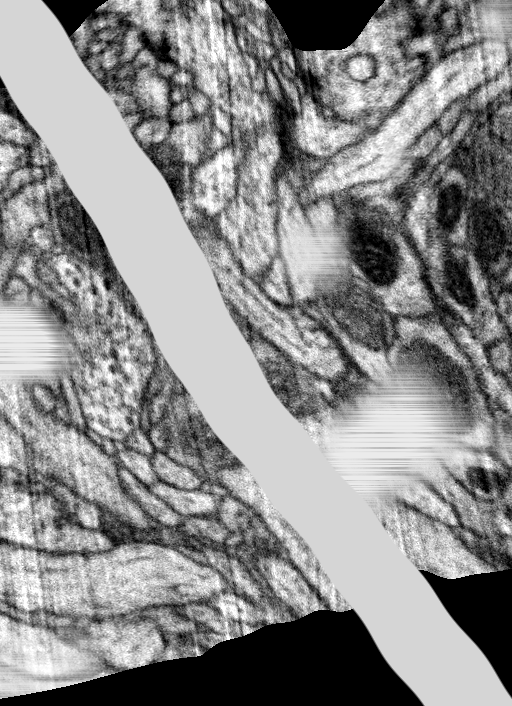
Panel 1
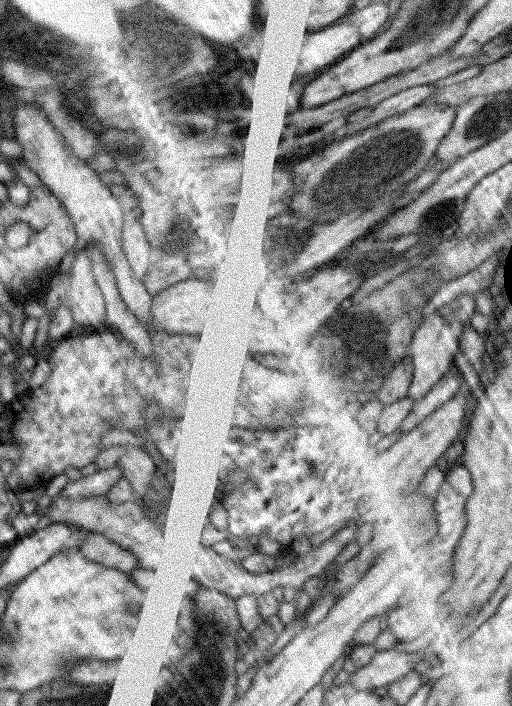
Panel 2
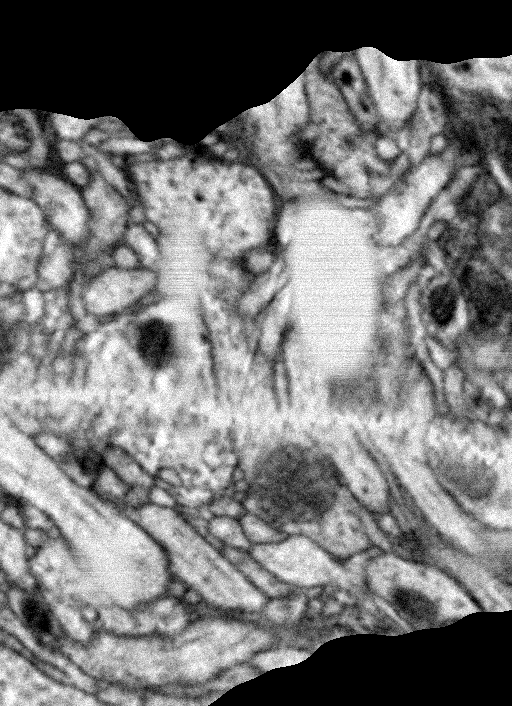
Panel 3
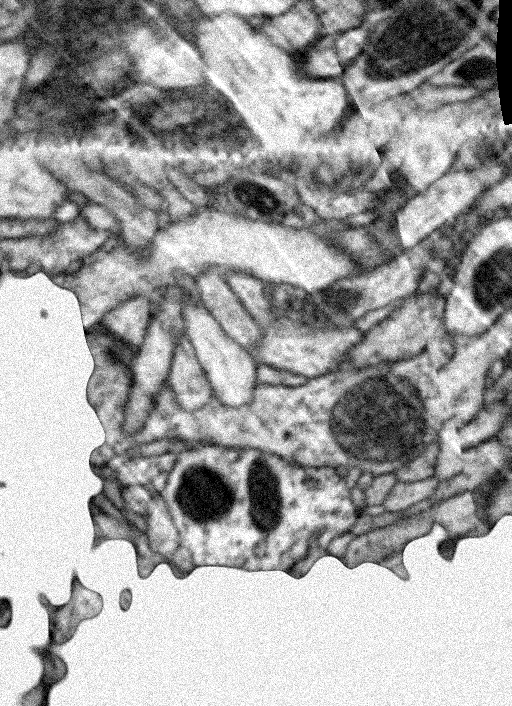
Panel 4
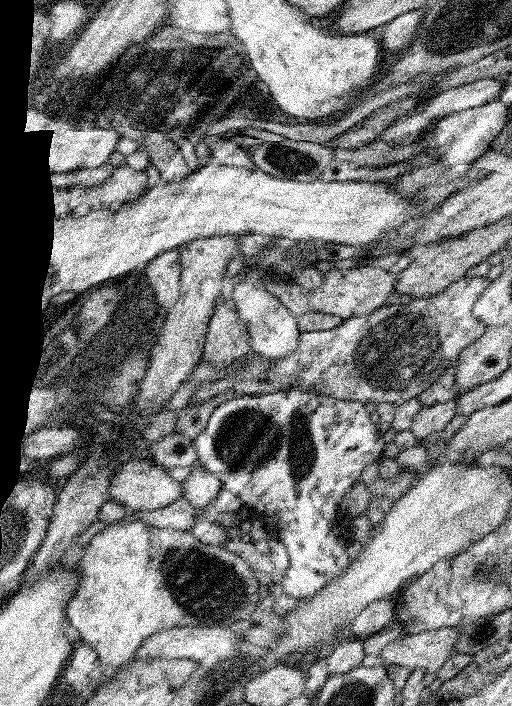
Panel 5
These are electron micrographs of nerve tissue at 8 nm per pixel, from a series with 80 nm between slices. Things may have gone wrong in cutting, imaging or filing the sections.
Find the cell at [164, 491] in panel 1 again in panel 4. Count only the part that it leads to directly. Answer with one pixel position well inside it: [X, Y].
[453, 398]

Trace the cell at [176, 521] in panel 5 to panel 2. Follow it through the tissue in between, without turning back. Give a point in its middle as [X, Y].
[109, 554]

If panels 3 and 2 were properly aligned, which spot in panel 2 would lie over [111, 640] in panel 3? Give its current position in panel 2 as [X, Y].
[473, 547]

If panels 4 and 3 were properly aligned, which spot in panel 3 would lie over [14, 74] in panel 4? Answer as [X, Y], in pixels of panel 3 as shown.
[502, 89]

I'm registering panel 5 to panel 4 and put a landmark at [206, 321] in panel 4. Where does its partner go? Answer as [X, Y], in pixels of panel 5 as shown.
[239, 275]

